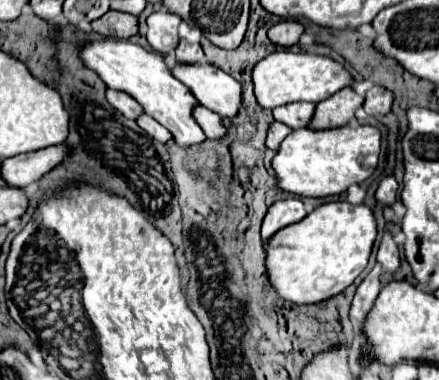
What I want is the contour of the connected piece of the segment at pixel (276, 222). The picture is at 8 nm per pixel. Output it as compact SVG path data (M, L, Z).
M287 198L287 200L279 200L279 202L271 204L271 208L267 210L267 216L263 218L263 226L261 226L263 242L267 242L283 226L299 222L305 216L307 216L305 206L297 198Z

